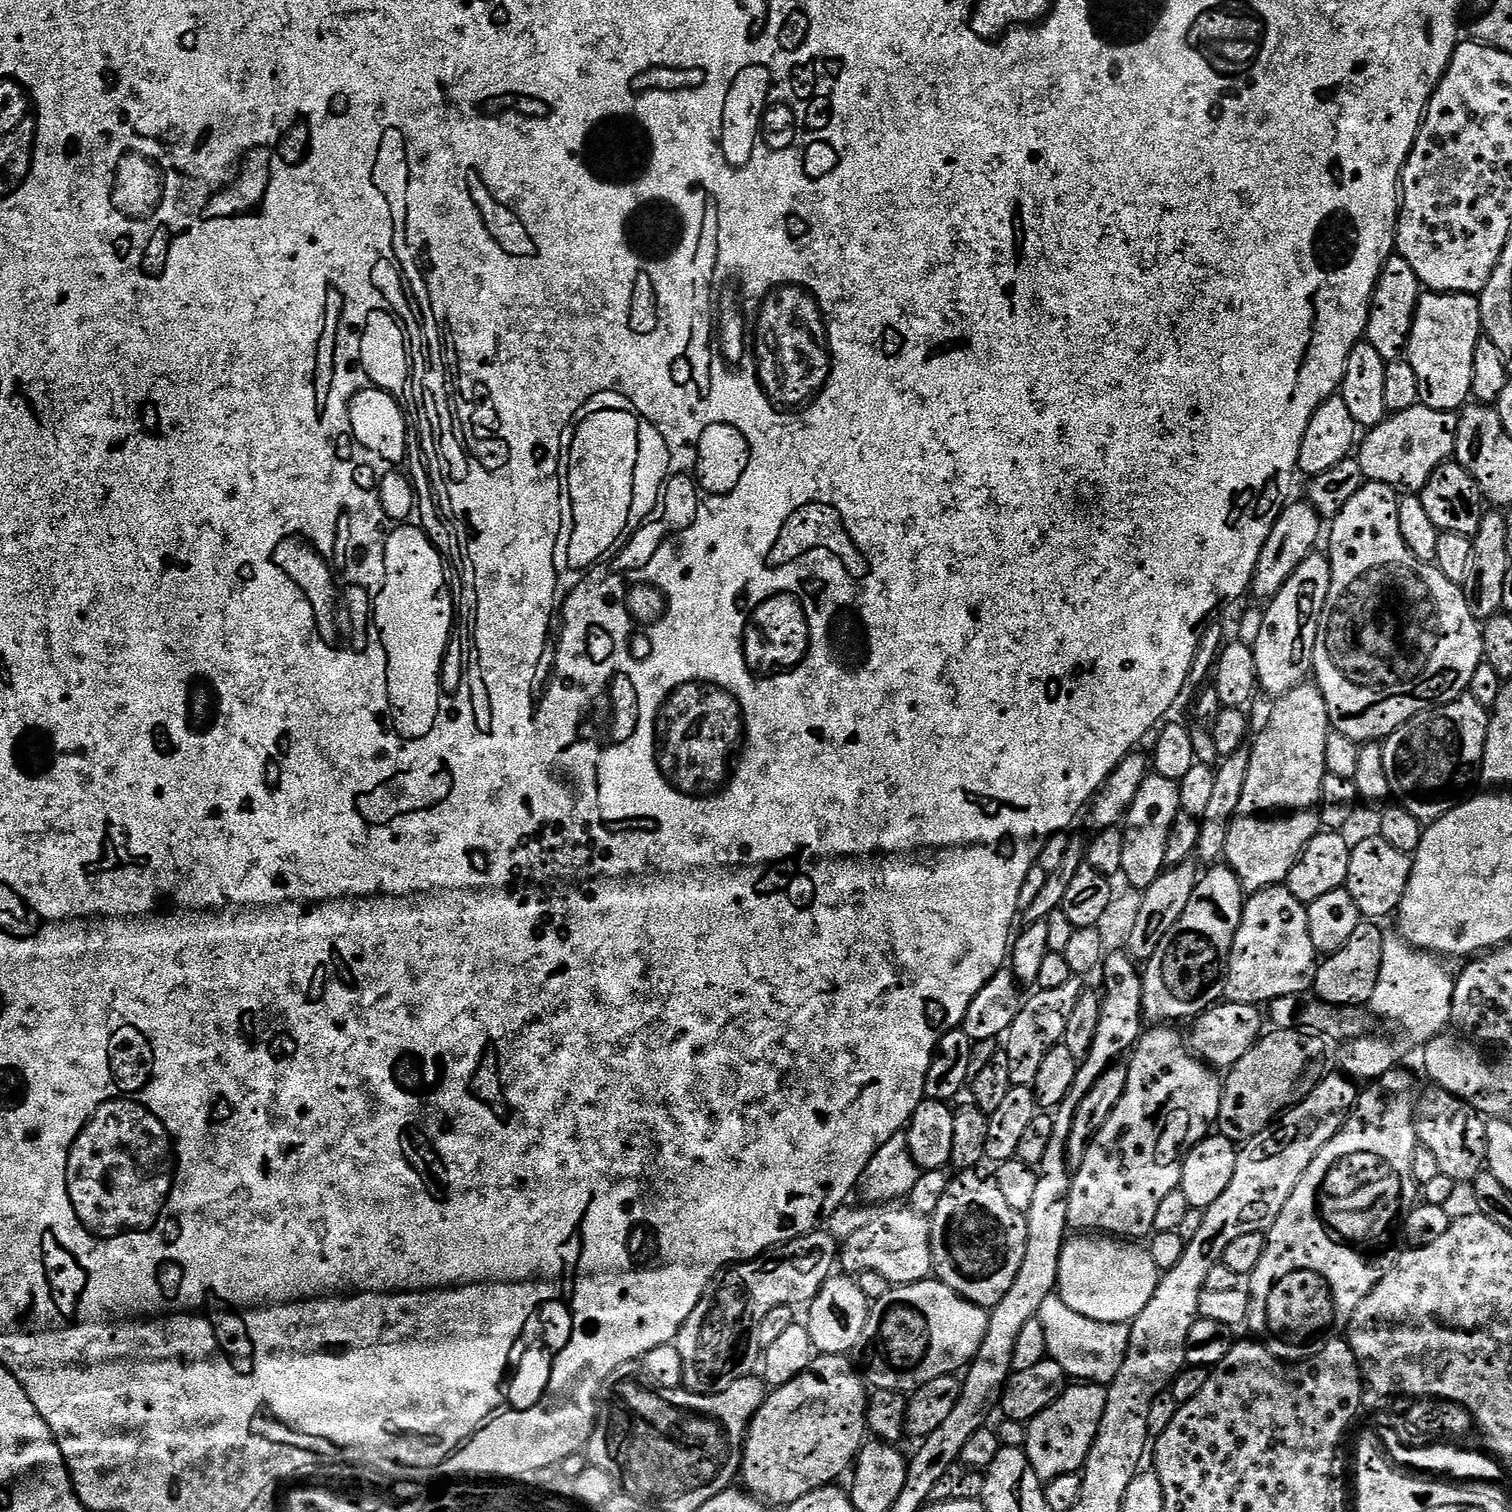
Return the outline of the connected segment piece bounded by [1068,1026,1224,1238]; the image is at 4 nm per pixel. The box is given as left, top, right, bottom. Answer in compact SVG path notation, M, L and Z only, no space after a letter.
M1152 1026L1152 1029L1145 1031L1141 1035L1140 1041L1131 1053L1127 1061L1129 1077L1126 1078L1125 1093L1122 1094L1121 1100L1109 1117L1106 1118L1105 1124L1098 1130L1097 1134L1089 1143L1085 1152L1085 1157L1079 1167L1075 1169L1072 1185L1070 1186L1070 1198L1068 1199L1068 1227L1080 1234L1107 1234L1113 1238L1145 1238L1153 1235L1152 1227L1154 1226L1154 1217L1158 1206L1166 1199L1166 1194L1180 1186L1182 1178L1182 1166L1184 1157L1187 1156L1189 1148L1203 1140L1205 1136L1213 1131L1214 1125L1220 1119L1220 1099L1224 1093L1224 1085L1217 1069L1207 1065L1199 1056L1190 1051L1189 1045L1175 1032L1172 1026Z

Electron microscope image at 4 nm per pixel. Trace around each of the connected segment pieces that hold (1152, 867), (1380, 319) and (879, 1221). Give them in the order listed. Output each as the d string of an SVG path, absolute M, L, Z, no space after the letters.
M1148 774L1134 796L1123 825L1122 876L1137 890L1149 888L1165 871L1166 838L1170 838L1170 826L1180 811L1180 785L1170 778Z
M1393 254L1384 263L1384 268L1376 283L1366 333L1367 343L1372 344L1374 350L1378 350L1378 354L1385 362L1401 359L1407 353L1408 339L1414 326L1416 307L1421 295L1422 285L1418 274L1414 272L1414 266L1410 266L1410 262L1406 262L1406 258Z
M888 1206L885 1212L871 1217L858 1234L850 1234L842 1242L838 1252L838 1264L845 1273L873 1272L882 1274L889 1285L917 1284L929 1279L932 1271L932 1247L930 1246L931 1223L917 1216L908 1206Z

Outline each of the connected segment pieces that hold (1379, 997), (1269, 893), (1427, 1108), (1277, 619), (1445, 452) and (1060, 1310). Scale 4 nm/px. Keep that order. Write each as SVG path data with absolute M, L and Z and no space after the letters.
M1399 934L1389 935L1382 950L1382 974L1374 986L1374 998L1367 1007L1373 1017L1393 1020L1408 1031L1408 1040L1417 1046L1441 1035L1444 1027L1452 1024L1452 999L1454 998L1454 972L1451 972L1439 955L1416 948Z
M1284 886L1261 888L1259 892L1251 893L1251 895L1245 899L1242 922L1238 926L1238 934L1234 938L1234 946L1230 950L1230 958L1228 959L1228 981L1224 983L1224 1000L1229 1004L1254 1004L1264 1006L1274 998L1282 998L1282 994L1299 996L1307 993L1309 989L1315 985L1317 967L1318 953L1314 950L1314 942L1310 942L1310 934L1308 933L1308 909L1305 904L1298 902L1298 898L1294 898L1294 894L1290 894L1287 887Z
M1429 1087L1429 1092L1418 1100L1418 1140L1427 1151L1438 1158L1441 1176L1449 1176L1453 1182L1472 1182L1487 1165L1487 1126L1481 1113L1477 1112L1464 1100L1459 1100L1454 1094L1444 1092L1438 1087Z
M1317 550L1306 557L1302 566L1286 578L1282 590L1267 601L1263 609L1262 631L1258 633L1258 642L1252 645L1252 653L1258 666L1259 687L1264 688L1272 695L1272 698L1285 696L1290 690L1294 690L1300 684L1309 679L1312 672L1312 659L1314 658L1314 646L1318 638L1318 626L1322 618L1322 610L1326 606L1326 598L1330 594L1330 578L1332 577L1332 562L1323 551Z
M1422 402L1410 410L1385 416L1377 428L1367 429L1365 436L1368 437L1365 440L1363 437L1358 448L1358 459L1365 477L1374 484L1388 484L1408 494L1419 493L1430 474L1434 474L1440 464L1455 457L1459 422L1456 412L1427 408Z
M1059 1294L1050 1295L1046 1302L1042 1302L1038 1318L1042 1322L1042 1330L1046 1330L1048 1356L1054 1362L1058 1362L1058 1366L1062 1366L1069 1378L1076 1382L1105 1386L1112 1383L1126 1358L1130 1342L1128 1324L1111 1324L1086 1318L1086 1314L1070 1310L1070 1306L1066 1306Z

